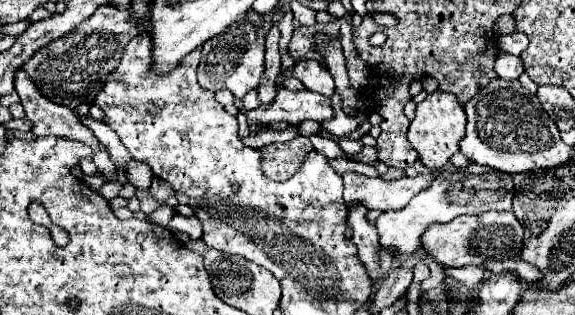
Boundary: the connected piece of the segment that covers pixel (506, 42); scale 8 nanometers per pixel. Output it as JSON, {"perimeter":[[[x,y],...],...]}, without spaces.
{"perimeter":[[[512,32],[512,34],[506,34],[506,36],[498,38],[498,48],[502,52],[514,54],[514,56],[520,56],[526,50],[526,46],[528,46],[528,38],[522,32]]]}

